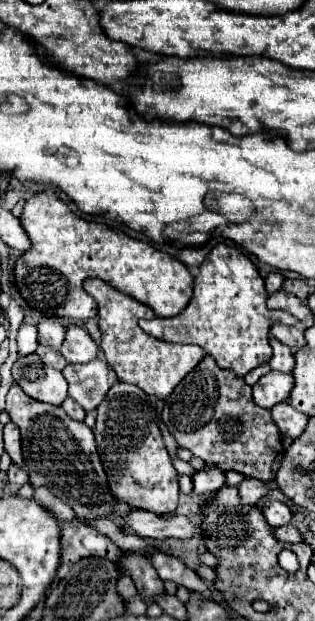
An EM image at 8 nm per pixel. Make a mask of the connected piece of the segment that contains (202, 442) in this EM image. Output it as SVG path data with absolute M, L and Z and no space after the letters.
M204 356L164 400L162 420L178 446L190 450L206 464L216 464L226 472L236 470L246 478L276 478L276 470L284 458L284 446L280 430L270 420L270 410L256 406L252 388L244 378L218 368L212 356Z

